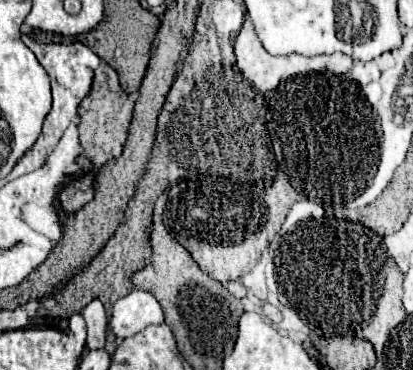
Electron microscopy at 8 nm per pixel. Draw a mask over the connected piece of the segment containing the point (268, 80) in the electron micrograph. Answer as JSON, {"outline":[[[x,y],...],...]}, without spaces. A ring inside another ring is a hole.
{"outline":[[[249,16],[245,18],[245,22],[243,22],[243,26],[241,26],[241,30],[239,30],[237,38],[235,38],[234,53],[237,59],[237,68],[241,70],[241,74],[245,76],[245,80],[249,80],[259,92],[271,92],[271,90],[275,90],[287,78],[301,76],[301,74],[308,74],[310,72],[319,73],[319,70],[326,70],[329,66],[331,68],[341,68],[347,74],[353,65],[352,58],[340,52],[332,55],[317,55],[314,57],[305,57],[299,54],[273,56],[259,42],[259,38],[257,38],[257,34],[253,30],[253,22],[249,20]]]}

